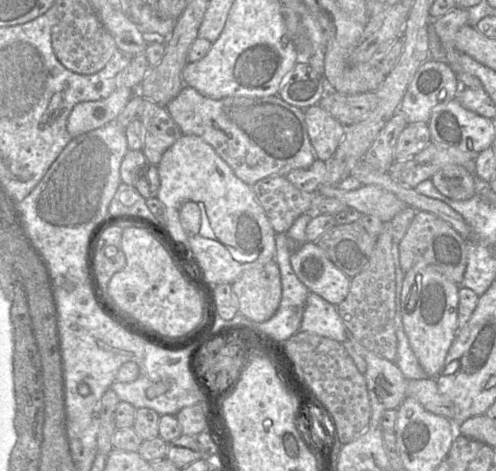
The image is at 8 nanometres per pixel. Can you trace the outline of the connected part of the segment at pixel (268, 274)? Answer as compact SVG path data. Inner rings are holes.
M275 260L244 271L231 285L238 299L238 312L245 318L262 323L276 313L282 286Z

